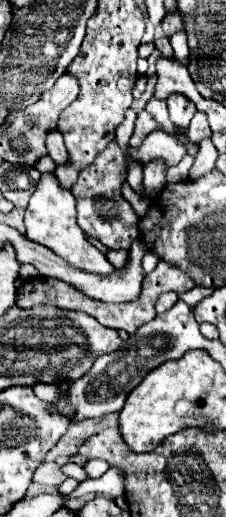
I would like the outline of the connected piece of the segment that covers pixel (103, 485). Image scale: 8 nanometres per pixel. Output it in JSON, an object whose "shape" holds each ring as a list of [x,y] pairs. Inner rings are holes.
{"shape":[[[109,468],[99,480],[85,480],[79,484],[79,488],[65,496],[65,498],[75,498],[75,496],[83,496],[83,494],[89,494],[89,492],[95,492],[95,494],[105,494],[109,498],[117,498],[119,494],[123,494],[123,476],[119,470],[115,468]],[[119,478],[121,478],[121,492],[119,492]]]}

